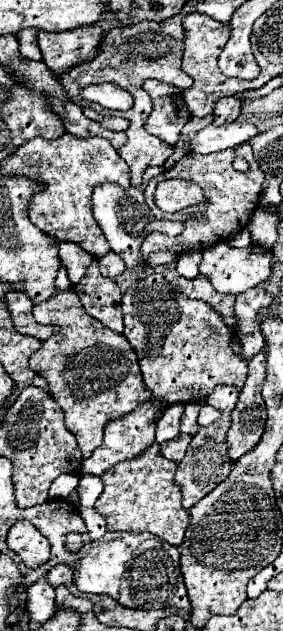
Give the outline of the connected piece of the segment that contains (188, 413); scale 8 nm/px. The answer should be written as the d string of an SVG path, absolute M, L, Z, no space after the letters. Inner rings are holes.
M190 402L190 404L186 404L186 410L184 410L184 414L182 414L182 420L180 420L180 430L184 432L184 434L196 434L198 432L198 422L196 422L196 418L198 418L198 412L200 412L200 404L198 402Z

